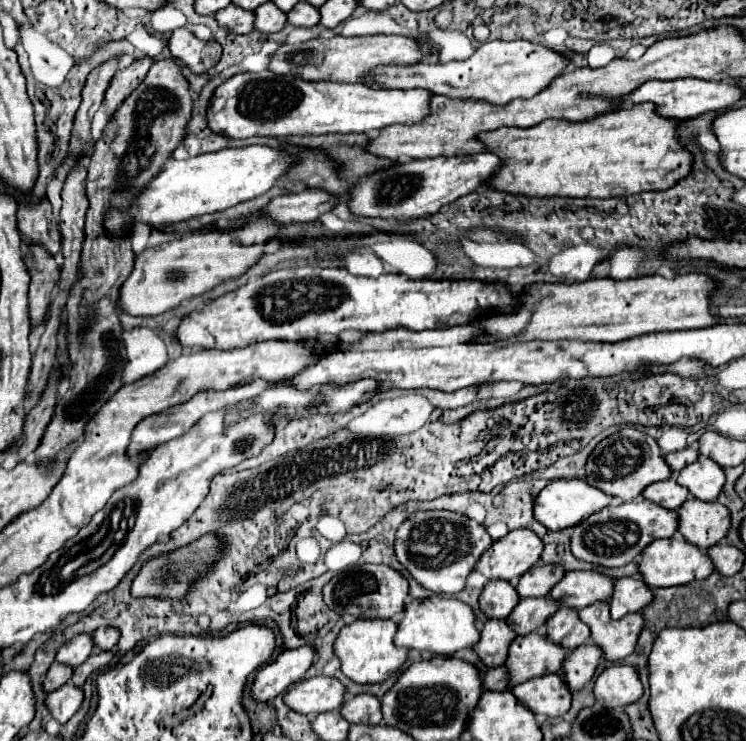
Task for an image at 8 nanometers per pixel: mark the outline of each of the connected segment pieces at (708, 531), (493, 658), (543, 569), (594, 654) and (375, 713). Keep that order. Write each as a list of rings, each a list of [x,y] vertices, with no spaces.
[[[688,498],[680,510],[678,530],[684,538],[698,548],[710,548],[726,538],[730,530],[730,510],[720,502],[702,502],[698,498]]]
[[[490,618],[480,634],[480,642],[474,646],[478,656],[488,668],[502,666],[510,648],[510,642],[516,638],[512,628],[506,624],[506,620],[494,620]]]
[[[544,562],[532,566],[518,582],[516,590],[520,598],[532,598],[532,596],[546,596],[566,574],[562,566],[546,566]]]
[[[594,644],[578,646],[578,650],[572,650],[570,656],[566,656],[560,676],[566,680],[570,690],[582,690],[594,676],[600,658],[602,658],[600,646]]]
[[[358,694],[346,700],[340,712],[352,724],[380,724],[382,722],[382,704],[380,704],[380,698],[374,694]]]

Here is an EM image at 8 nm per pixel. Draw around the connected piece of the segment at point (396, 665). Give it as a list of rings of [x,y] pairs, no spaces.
[[[356,620],[354,624],[342,628],[334,642],[334,652],[342,662],[340,670],[350,680],[360,684],[384,682],[390,676],[394,676],[404,666],[410,652],[406,648],[394,646],[396,630],[398,630],[398,624],[394,620]]]

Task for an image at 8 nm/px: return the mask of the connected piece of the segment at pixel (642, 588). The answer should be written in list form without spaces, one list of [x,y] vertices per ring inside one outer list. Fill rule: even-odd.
[[[618,578],[614,584],[614,594],[610,598],[612,618],[622,618],[630,612],[640,612],[646,602],[654,600],[654,592],[640,578]]]

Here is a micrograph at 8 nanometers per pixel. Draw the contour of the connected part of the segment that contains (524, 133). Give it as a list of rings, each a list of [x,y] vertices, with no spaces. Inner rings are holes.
[[[644,102],[620,106],[618,110],[582,122],[544,120],[532,128],[482,132],[478,139],[485,145],[486,152],[502,158],[502,170],[498,170],[486,186],[506,190],[506,194],[526,194],[528,198],[622,198],[644,190],[666,190],[688,176],[692,166],[692,156],[676,142],[676,124],[678,120],[658,116],[654,104]]]

